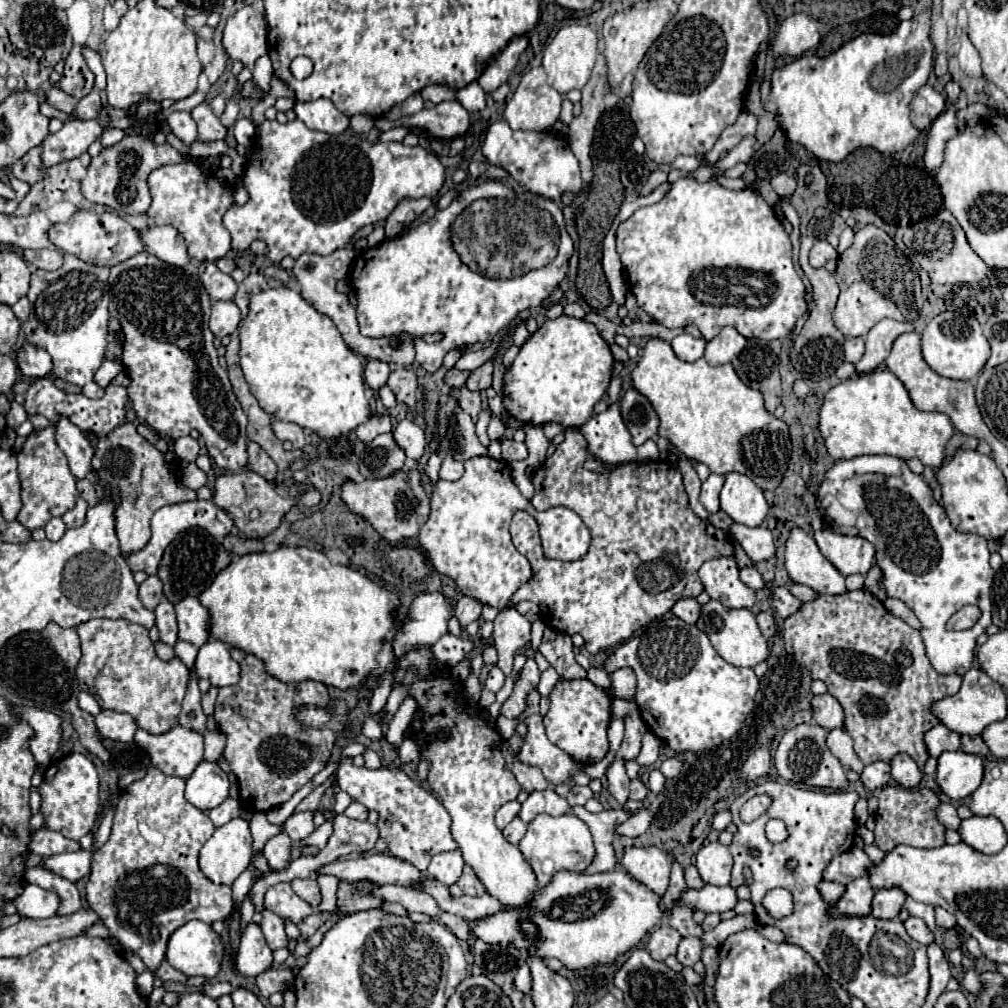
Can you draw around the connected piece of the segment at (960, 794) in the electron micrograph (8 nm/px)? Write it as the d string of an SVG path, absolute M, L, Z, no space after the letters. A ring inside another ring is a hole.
M943 752L937 758L937 784L951 800L971 796L983 780L983 760L967 752Z

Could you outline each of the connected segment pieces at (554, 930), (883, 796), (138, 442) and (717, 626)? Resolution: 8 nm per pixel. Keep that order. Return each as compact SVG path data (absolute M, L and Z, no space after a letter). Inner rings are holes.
M561 870L553 882L539 888L533 902L523 910L501 910L485 920L473 922L473 934L487 944L513 944L517 948L531 948L531 942L521 934L519 920L527 918L539 926L541 944L535 948L537 956L559 958L567 968L593 968L597 964L611 964L617 956L639 944L649 930L671 916L661 906L663 896L657 896L645 884L633 880L625 870L609 870L599 874L585 874ZM595 894L605 894L601 908L595 912Z
M895 784L885 786L879 792L879 810L875 816L875 846L883 852L893 850L897 844L907 844L915 848L935 848L945 844L945 828L935 816L939 798L929 788L901 788Z
M125 422L113 428L109 436L91 438L91 444L95 448L93 472L99 484L109 496L113 494L121 498L115 512L115 528L117 528L117 538L121 542L123 556L129 556L131 552L145 548L151 536L149 522L155 510L167 504L177 504L177 502L187 502L197 498L195 490L179 484L179 478L175 474L177 470L173 468L177 464L167 464L165 454L159 452L149 440L139 436L133 422Z
M709 600L707 604L701 606L701 616L695 626L707 634L707 638L711 640L717 654L729 664L753 668L759 662L763 662L769 654L767 642L755 622L755 614L747 608L725 608L719 600Z

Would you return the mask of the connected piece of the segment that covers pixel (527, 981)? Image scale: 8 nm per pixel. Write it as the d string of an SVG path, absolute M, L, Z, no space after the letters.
M523 964L515 976L515 988L529 994L531 992L531 972L529 972L529 966Z

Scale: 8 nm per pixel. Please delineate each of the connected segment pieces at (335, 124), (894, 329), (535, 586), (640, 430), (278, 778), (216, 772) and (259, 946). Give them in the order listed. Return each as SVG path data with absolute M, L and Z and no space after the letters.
M313 100L313 102L295 102L293 106L297 118L311 130L341 134L349 126L349 118L335 108L331 100Z
M879 320L869 334L865 336L865 354L863 358L855 364L855 370L859 374L867 374L873 372L891 352L891 344L893 340L903 334L903 332L911 332L913 326L909 322L897 322L897 320Z
M567 428L565 440L555 448L553 456L549 456L533 476L535 496L531 504L537 510L549 510L555 506L569 506L571 510L575 510L591 530L591 554L577 562L547 560L541 550L539 526L535 518L531 518L529 514L515 514L511 520L511 538L519 554L529 560L533 576L509 598L509 604L505 608L515 608L519 602L531 600L541 608L541 614L545 616L541 620L547 626L569 636L581 634L585 638L587 652L599 654L615 644L621 644L637 628L669 612L677 600L699 596L703 592L703 584L697 576L701 564L721 554L733 556L733 546L727 532L715 528L710 522L699 520L693 514L687 492L683 488L681 472L671 462L625 462L611 466L605 472L591 472L583 466L587 456L587 440L577 428Z
M629 388L621 398L621 416L625 420L625 426L629 428L633 436L633 444L641 446L645 440L657 436L659 418L653 410L651 402L637 392L635 388Z
M245 656L241 662L241 680L235 686L219 688L219 696L215 702L215 720L227 736L227 746L223 752L223 758L227 760L231 772L237 776L239 782L239 796L241 800L257 810L257 812L267 812L283 802L287 802L301 786L305 786L321 768L325 768L333 744L335 744L335 734L327 728L305 728L295 720L293 708L301 704L317 704L317 706L327 706L329 704L329 692L325 684L307 680L307 682L281 682L273 676L267 674L263 660L255 656Z
M201 762L193 774L187 778L185 798L201 808L211 810L219 806L229 794L229 778L217 762Z
M249 924L241 934L241 944L237 950L237 970L243 976L259 976L273 966L273 952L265 942L265 936L257 924Z

